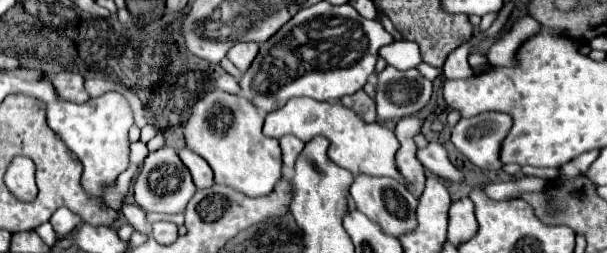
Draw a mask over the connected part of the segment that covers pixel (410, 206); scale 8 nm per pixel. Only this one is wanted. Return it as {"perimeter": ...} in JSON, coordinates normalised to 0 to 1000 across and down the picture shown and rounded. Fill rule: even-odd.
{"perimeter":[[[586,692],[583,723],[577,739],[577,771],[586,794],[590,826],[606,850],[613,874],[619,874],[619,889],[626,889],[626,905],[636,929],[646,937],[662,937],[672,929],[685,905],[689,874],[685,874],[685,810],[689,787],[656,715],[639,708],[639,700],[610,700],[610,692]]]}

